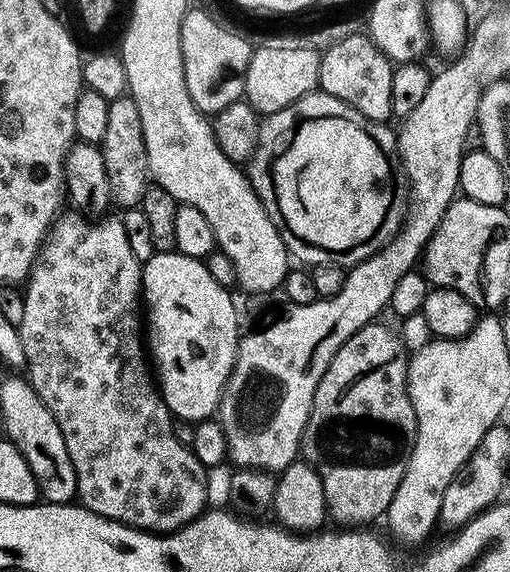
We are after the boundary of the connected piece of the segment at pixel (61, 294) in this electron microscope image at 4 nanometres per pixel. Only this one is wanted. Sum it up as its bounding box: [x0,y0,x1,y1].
[19,212,209,534]

